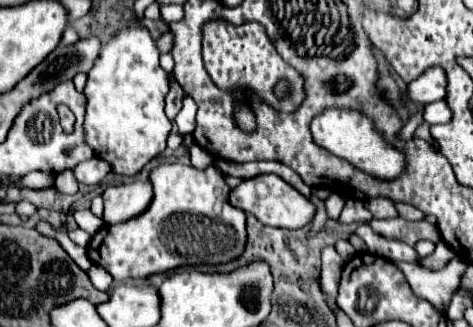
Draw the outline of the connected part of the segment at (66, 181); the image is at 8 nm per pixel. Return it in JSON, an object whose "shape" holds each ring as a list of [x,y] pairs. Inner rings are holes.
{"shape":[[[64,171],[64,175],[56,175],[54,189],[60,193],[72,193],[72,195],[78,193],[78,183],[76,183],[72,171]]]}

